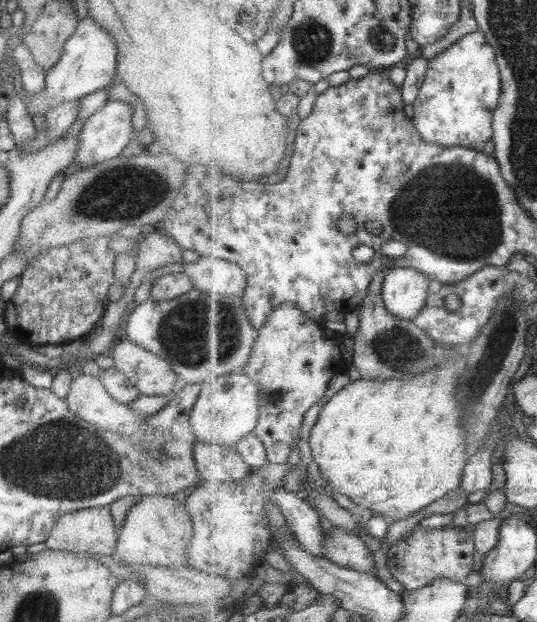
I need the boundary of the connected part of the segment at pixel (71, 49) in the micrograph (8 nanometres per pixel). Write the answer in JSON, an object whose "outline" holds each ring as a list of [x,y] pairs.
{"outline":[[[85,16],[77,25],[73,35],[65,41],[63,52],[57,63],[46,72],[43,92],[21,95],[29,116],[47,115],[47,110],[59,103],[76,101],[96,93],[117,79],[117,46],[115,38],[103,30],[91,16]]]}

